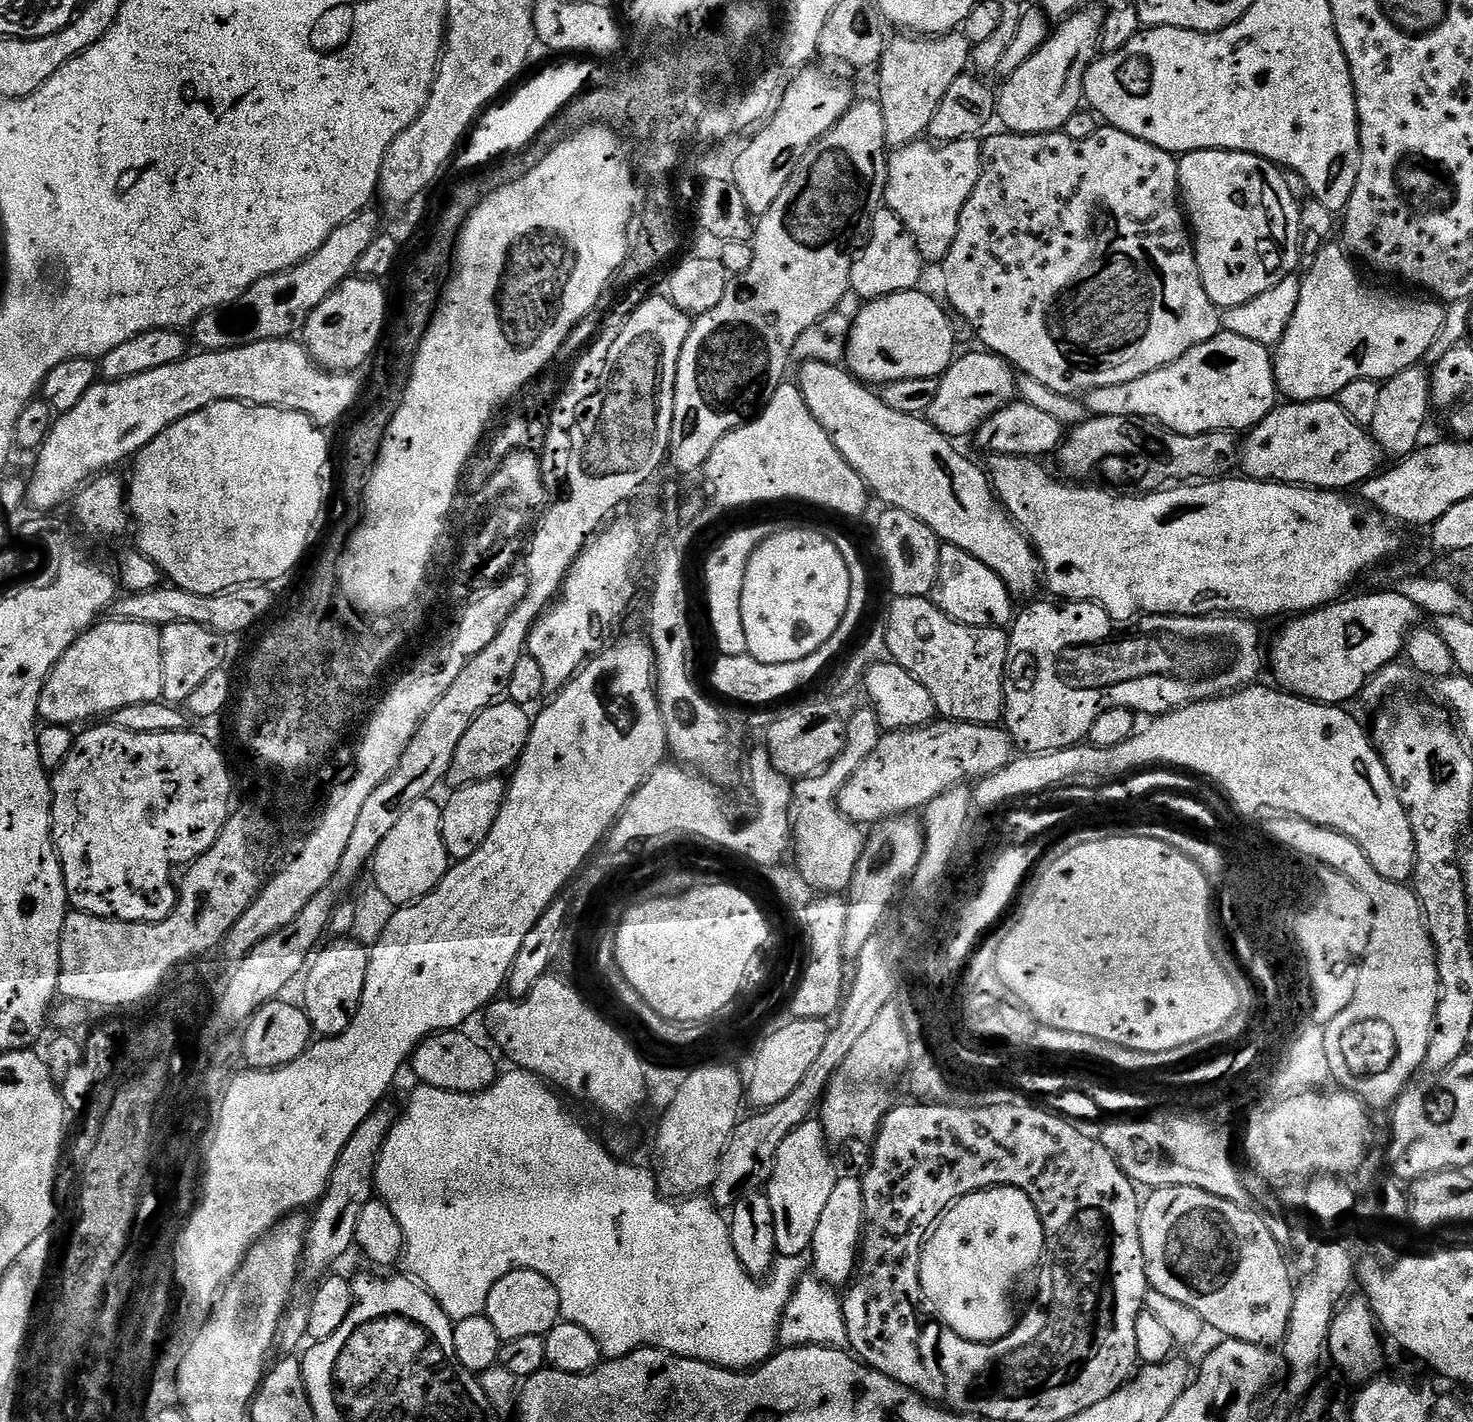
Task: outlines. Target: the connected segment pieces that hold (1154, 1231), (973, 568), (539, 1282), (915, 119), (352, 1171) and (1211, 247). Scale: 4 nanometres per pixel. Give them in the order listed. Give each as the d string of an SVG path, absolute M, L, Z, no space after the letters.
M1170 1186L1169 1188L1153 1188L1143 1197L1140 1206L1140 1241L1142 1242L1142 1258L1148 1275L1148 1286L1151 1291L1158 1294L1166 1294L1166 1298L1174 1298L1174 1302L1182 1302L1182 1306L1190 1306L1194 1314L1203 1318L1205 1325L1212 1328L1224 1338L1250 1342L1251 1344L1263 1344L1265 1346L1279 1345L1283 1341L1288 1323L1290 1322L1290 1310L1292 1309L1292 1297L1294 1295L1294 1279L1288 1273L1288 1260L1284 1257L1285 1249L1266 1230L1264 1216L1252 1208L1238 1206L1233 1200L1218 1198L1214 1194L1206 1194L1206 1190L1198 1190L1190 1186Z
M941 543L934 600L946 615L966 626L1007 629L1014 619L1014 597L1002 578L998 578L990 566L982 566L978 558L953 544Z
M525 1268L514 1270L506 1274L506 1278L494 1282L494 1290L490 1290L484 1312L488 1320L494 1322L494 1330L498 1330L501 1341L526 1338L530 1334L545 1337L562 1320L558 1290L554 1290L554 1286L542 1278L542 1274Z
M959 31L925 37L896 34L893 40L891 37L887 41L878 65L878 102L882 106L882 122L886 130L884 142L889 149L904 148L927 133L930 118L934 118L942 98L946 98L946 90L950 90L958 77L969 71L972 50L973 45Z
M381 1106L354 1130L350 1142L342 1150L334 1170L330 1174L328 1188L324 1196L315 1205L314 1213L308 1226L308 1238L304 1246L303 1271L315 1278L325 1275L348 1251L353 1251L358 1230L358 1218L362 1214L362 1206L366 1206L374 1198L374 1177L376 1162L380 1159L380 1151L390 1134L394 1123L394 1112L387 1106Z
M1208 148L1204 152L1186 152L1179 157L1180 165L1180 199L1183 211L1186 213L1187 223L1190 225L1190 235L1194 241L1196 249L1196 265L1202 286L1217 308L1233 308L1242 306L1242 302L1250 302L1250 298L1258 298L1258 294L1266 294L1282 278L1293 275L1297 271L1296 263L1302 260L1300 250L1300 231L1298 230L1298 218L1300 217L1300 204L1286 190L1286 182L1282 182L1282 171L1277 165L1271 164L1268 160L1263 160L1260 156L1255 156L1249 152L1221 152L1218 148Z

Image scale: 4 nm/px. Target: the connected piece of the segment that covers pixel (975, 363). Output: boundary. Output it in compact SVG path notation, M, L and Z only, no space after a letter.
M976 350L965 351L968 352L965 356L957 355L943 376L939 377L938 394L934 394L934 402L930 402L926 413L926 419L949 438L971 437L983 420L1013 403L1018 396L1014 369L1007 360L987 350L972 351Z

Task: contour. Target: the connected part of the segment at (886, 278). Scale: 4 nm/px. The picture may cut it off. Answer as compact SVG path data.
M886 206L879 208L872 216L870 227L866 233L866 243L859 249L860 257L857 255L852 262L850 278L848 283L851 291L859 294L861 301L881 300L883 296L898 294L899 292L911 292L917 287L926 268L925 261L920 258L920 251L902 218L894 214Z

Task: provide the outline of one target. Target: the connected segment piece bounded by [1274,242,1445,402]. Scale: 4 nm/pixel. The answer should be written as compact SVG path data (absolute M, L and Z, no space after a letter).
M1336 242L1325 244L1317 256L1311 257L1309 264L1312 265L1308 268L1308 277L1305 275L1300 282L1298 310L1294 310L1286 334L1274 348L1276 386L1281 397L1292 402L1330 400L1355 380L1383 382L1423 361L1426 350L1430 350L1434 338L1438 338L1438 330L1442 330L1443 303L1432 298L1411 300L1408 296L1371 288L1356 273L1353 257Z

